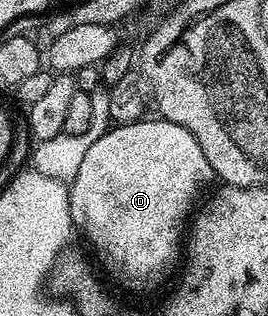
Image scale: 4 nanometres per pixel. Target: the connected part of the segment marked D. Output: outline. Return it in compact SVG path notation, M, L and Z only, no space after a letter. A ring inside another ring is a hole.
M150 120L115 124L110 127L114 129L107 133L99 132L80 162L80 171L76 171L68 185L73 228L86 236L107 275L130 293L150 293L160 288L166 276L173 271L174 264L176 269L184 249L184 234L192 210L199 200L198 192L212 177L208 159L204 159L204 151L200 151L200 143L196 143L192 134L171 121Z

